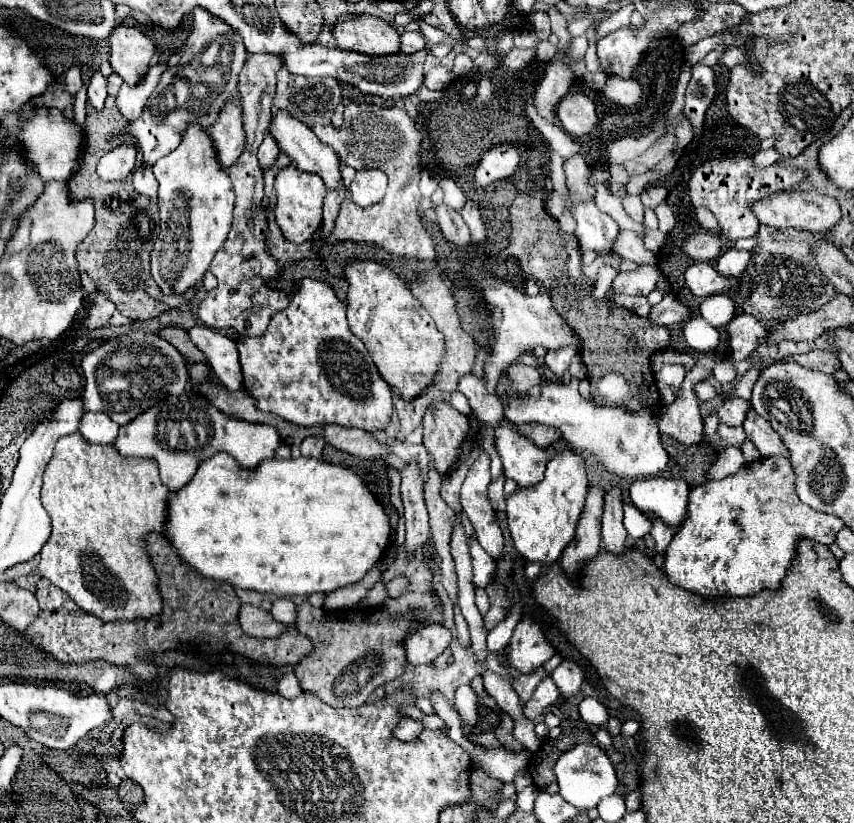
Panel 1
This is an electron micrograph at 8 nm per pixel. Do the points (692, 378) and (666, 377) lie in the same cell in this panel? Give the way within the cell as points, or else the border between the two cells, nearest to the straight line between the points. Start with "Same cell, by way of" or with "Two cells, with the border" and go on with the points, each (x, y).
Two cells, with the border (675, 400), (678, 400), (679, 396), (681, 396), (683, 382), (686, 373), (689, 371), (689, 368)

